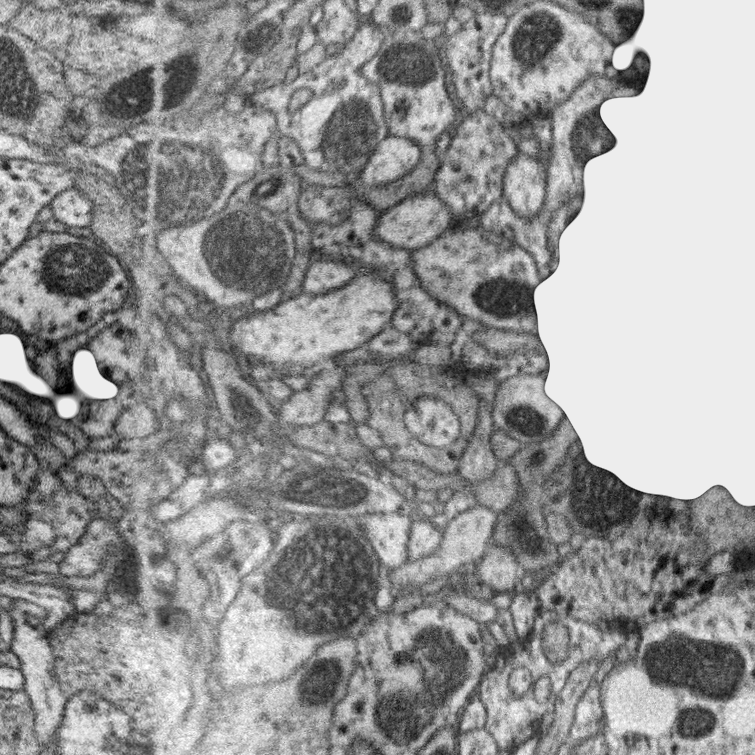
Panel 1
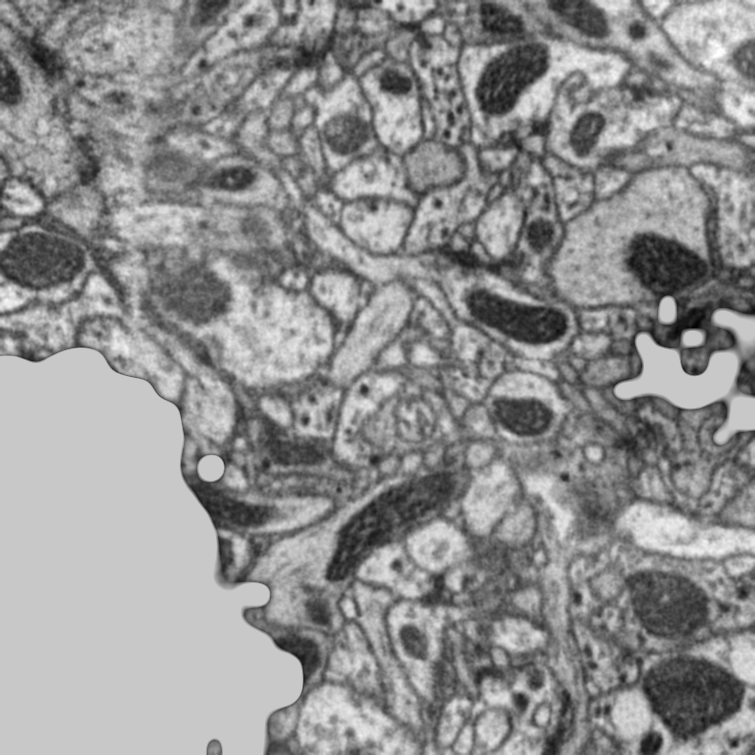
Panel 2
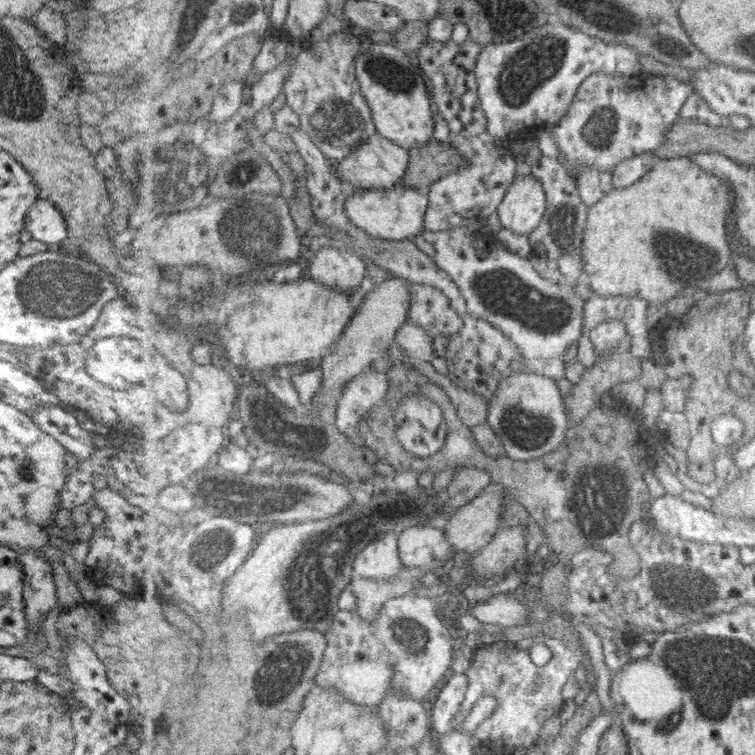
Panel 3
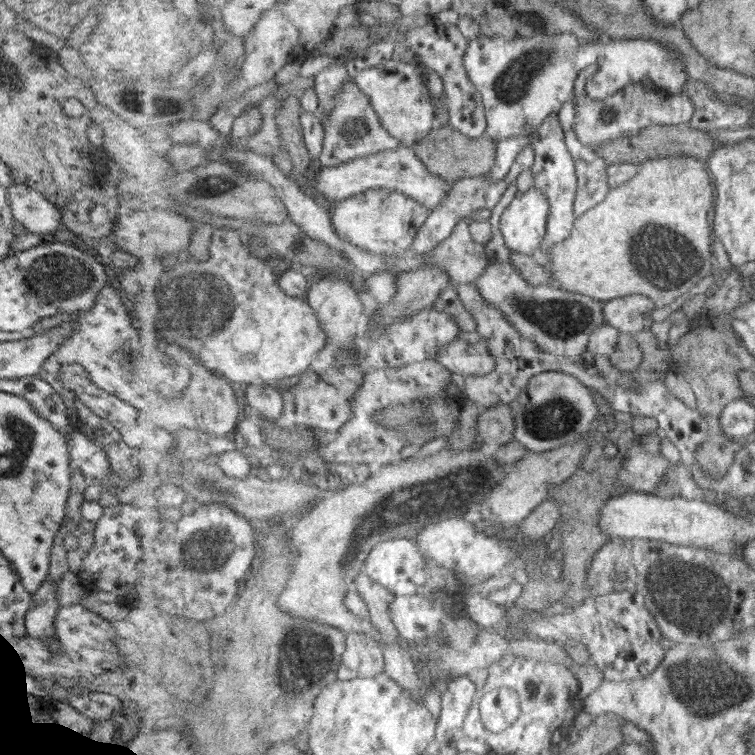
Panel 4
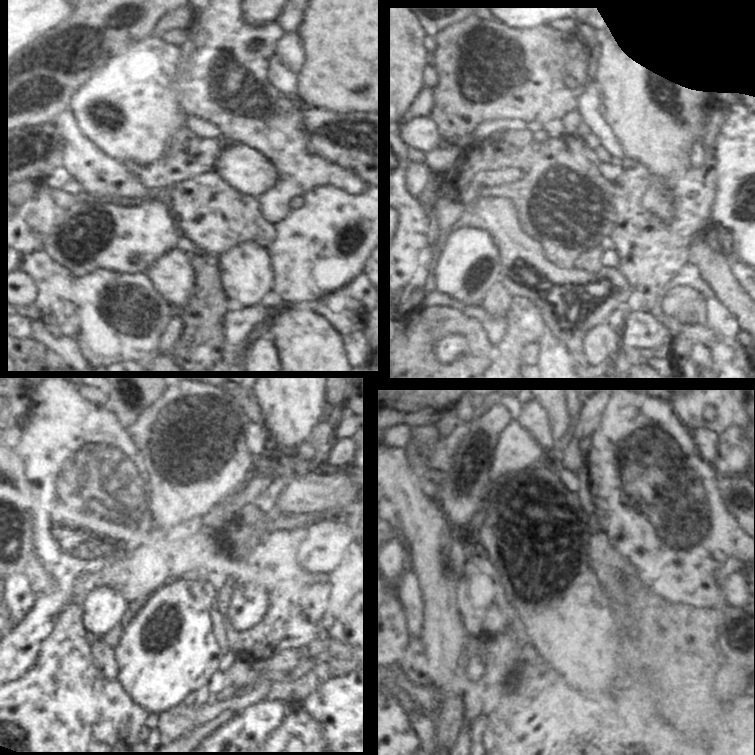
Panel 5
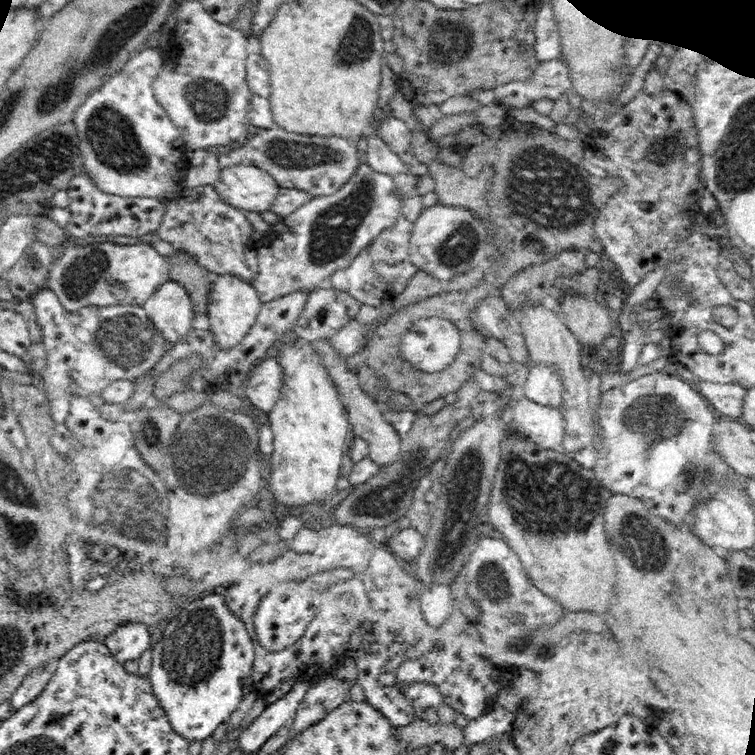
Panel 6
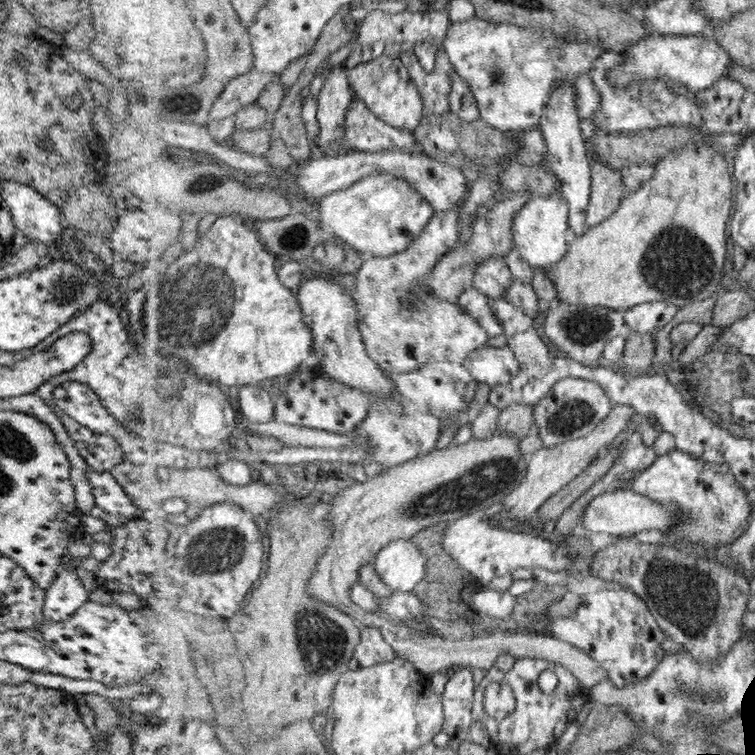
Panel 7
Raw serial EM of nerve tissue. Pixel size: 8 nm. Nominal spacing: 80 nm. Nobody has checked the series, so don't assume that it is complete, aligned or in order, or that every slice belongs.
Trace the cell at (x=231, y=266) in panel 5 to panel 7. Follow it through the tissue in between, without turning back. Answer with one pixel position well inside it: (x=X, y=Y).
(x=377, y=216)

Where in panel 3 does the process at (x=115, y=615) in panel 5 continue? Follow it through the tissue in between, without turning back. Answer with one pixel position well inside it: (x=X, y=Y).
(x=41, y=220)

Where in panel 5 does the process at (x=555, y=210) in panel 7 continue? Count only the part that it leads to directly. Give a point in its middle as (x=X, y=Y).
(x=252, y=171)

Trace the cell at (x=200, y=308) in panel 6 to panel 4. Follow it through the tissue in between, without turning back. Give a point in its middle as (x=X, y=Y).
(x=450, y=154)

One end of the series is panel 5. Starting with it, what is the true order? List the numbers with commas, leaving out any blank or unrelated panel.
5, 1, 6, 3, 2, 4, 7

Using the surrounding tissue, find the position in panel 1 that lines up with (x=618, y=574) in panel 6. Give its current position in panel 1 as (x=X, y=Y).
(x=283, y=671)

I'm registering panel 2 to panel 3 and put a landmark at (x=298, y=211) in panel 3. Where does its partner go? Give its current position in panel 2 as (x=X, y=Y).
(x=305, y=219)

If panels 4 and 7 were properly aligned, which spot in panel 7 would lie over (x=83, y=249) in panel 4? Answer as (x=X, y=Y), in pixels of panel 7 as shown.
(x=93, y=258)

